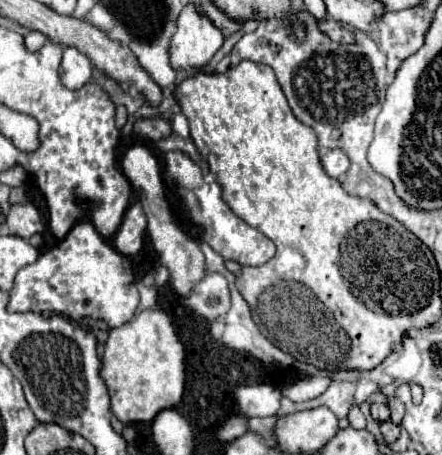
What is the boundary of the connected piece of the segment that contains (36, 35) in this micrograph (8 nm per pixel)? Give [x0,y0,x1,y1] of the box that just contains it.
[26,31,48,51]

